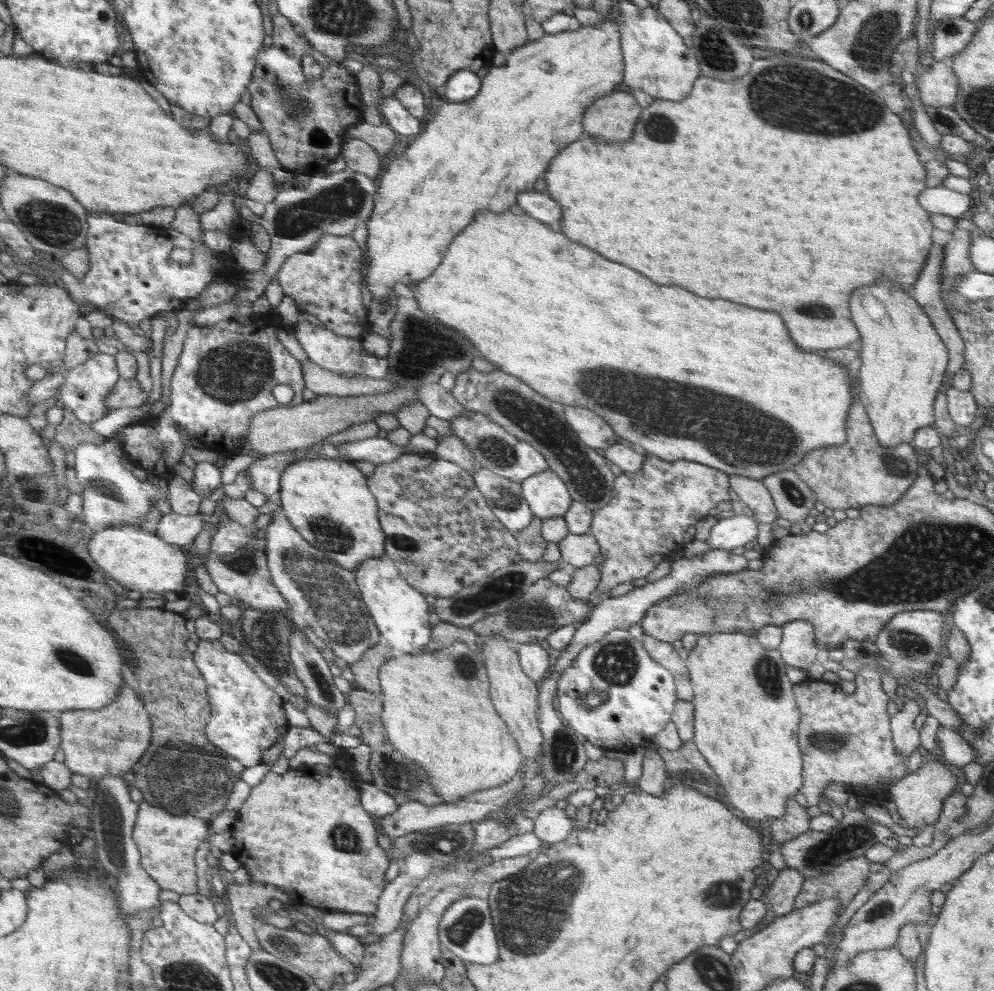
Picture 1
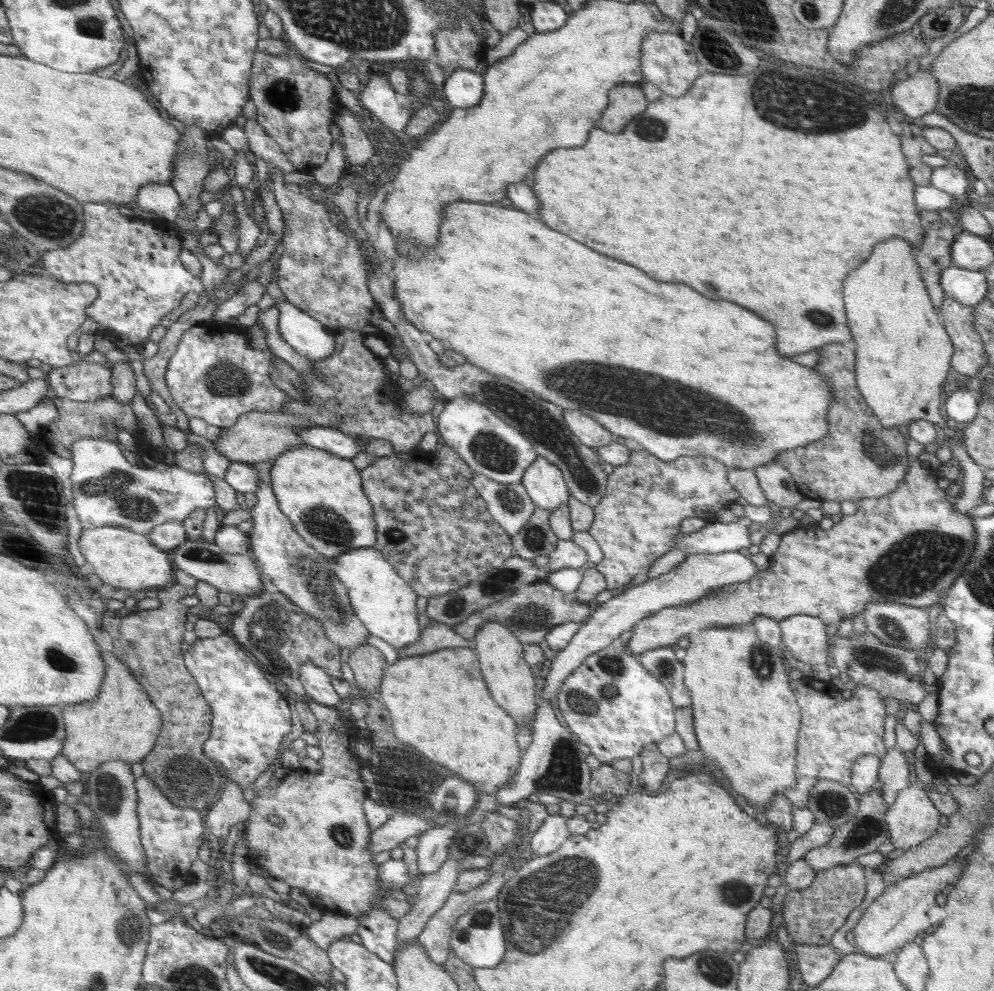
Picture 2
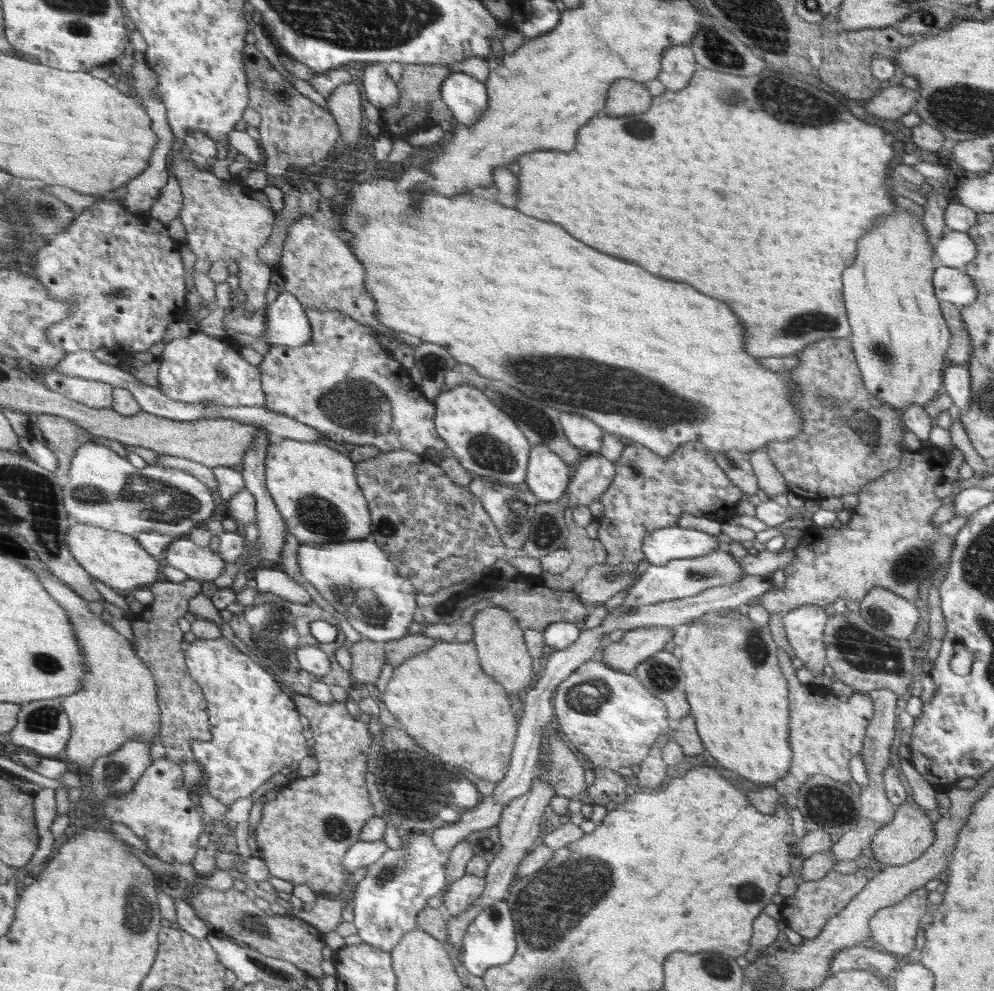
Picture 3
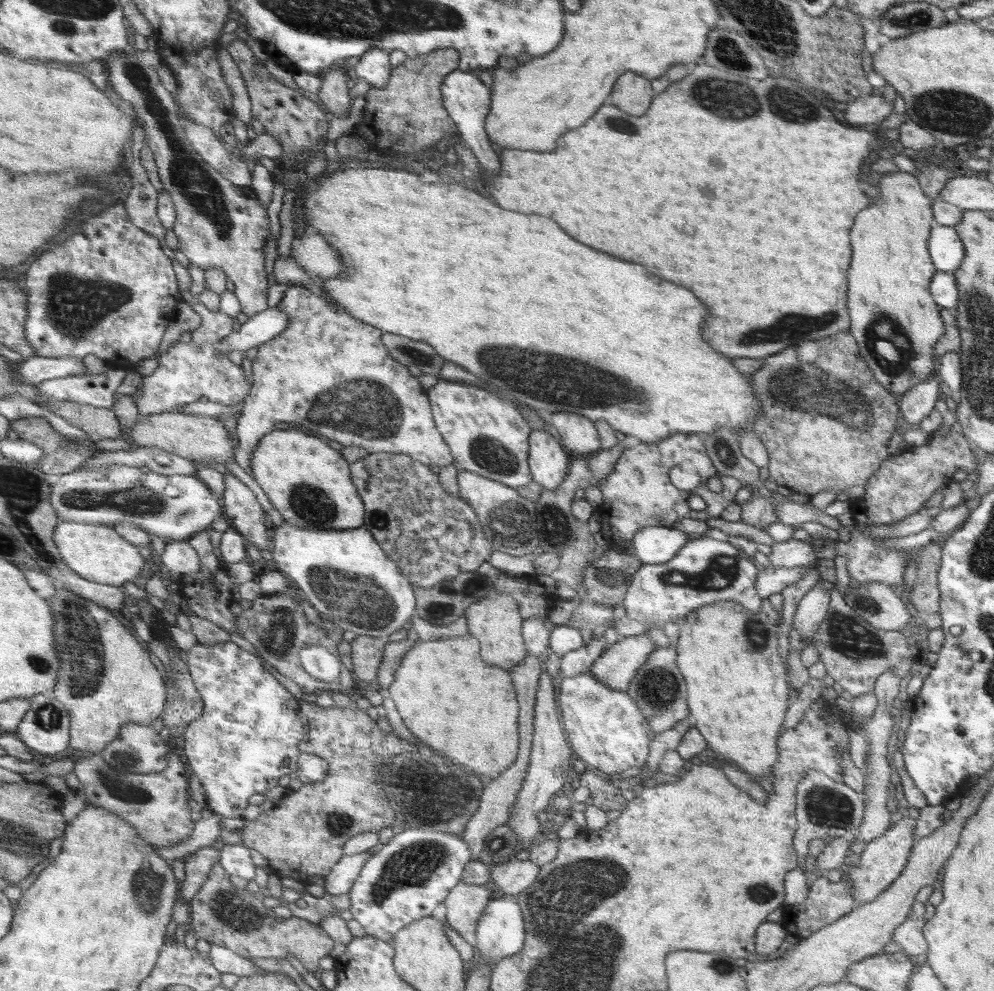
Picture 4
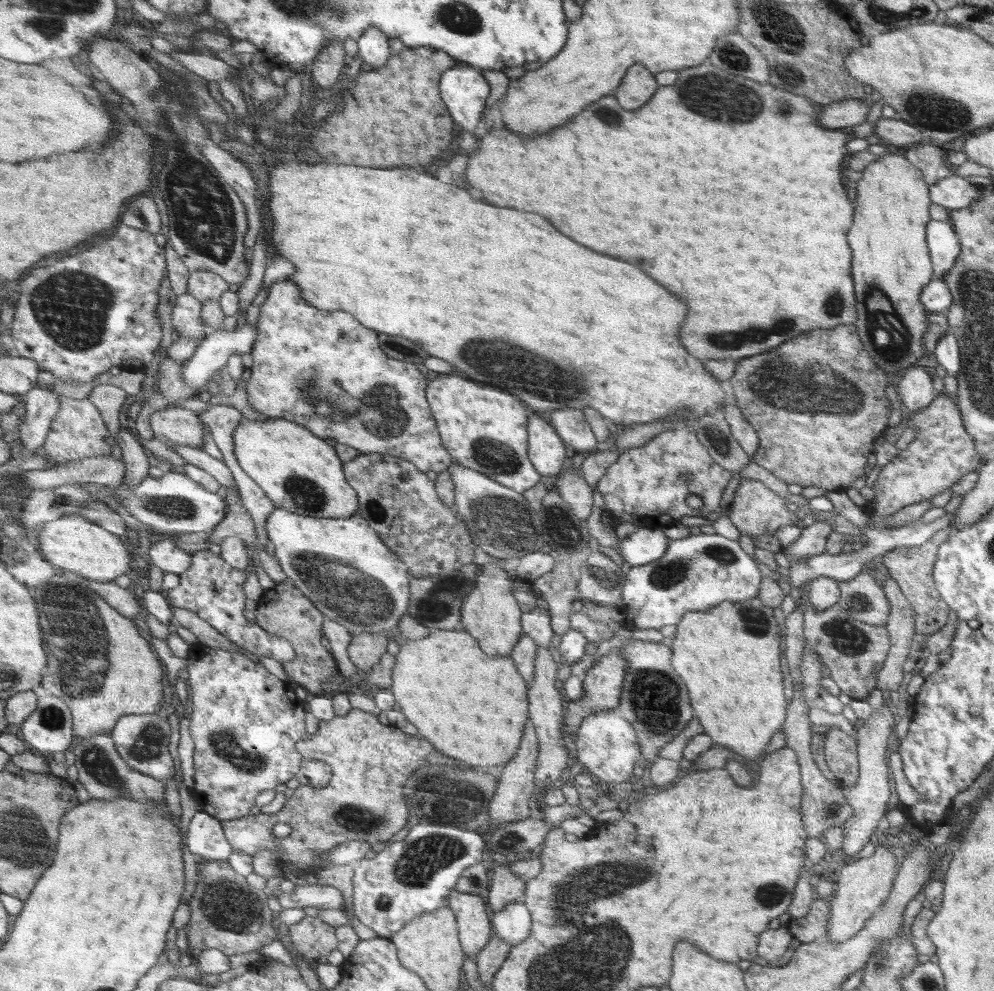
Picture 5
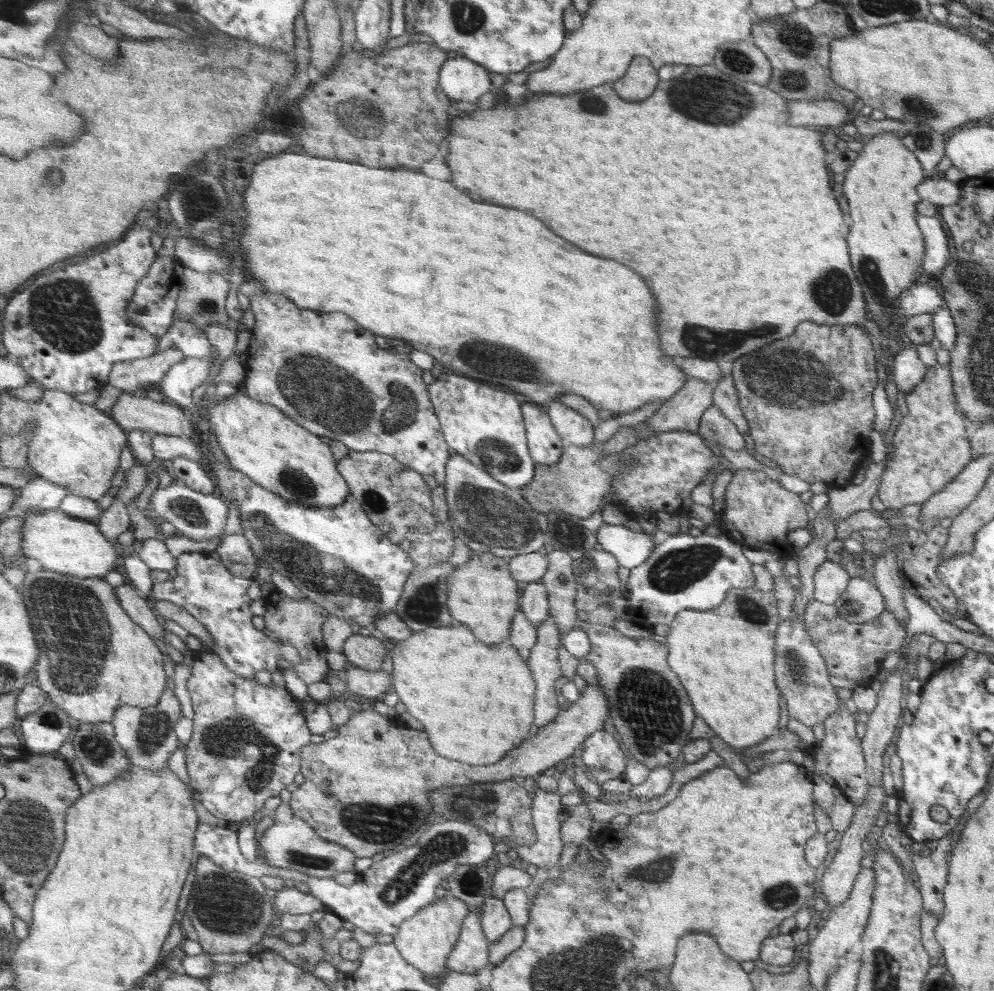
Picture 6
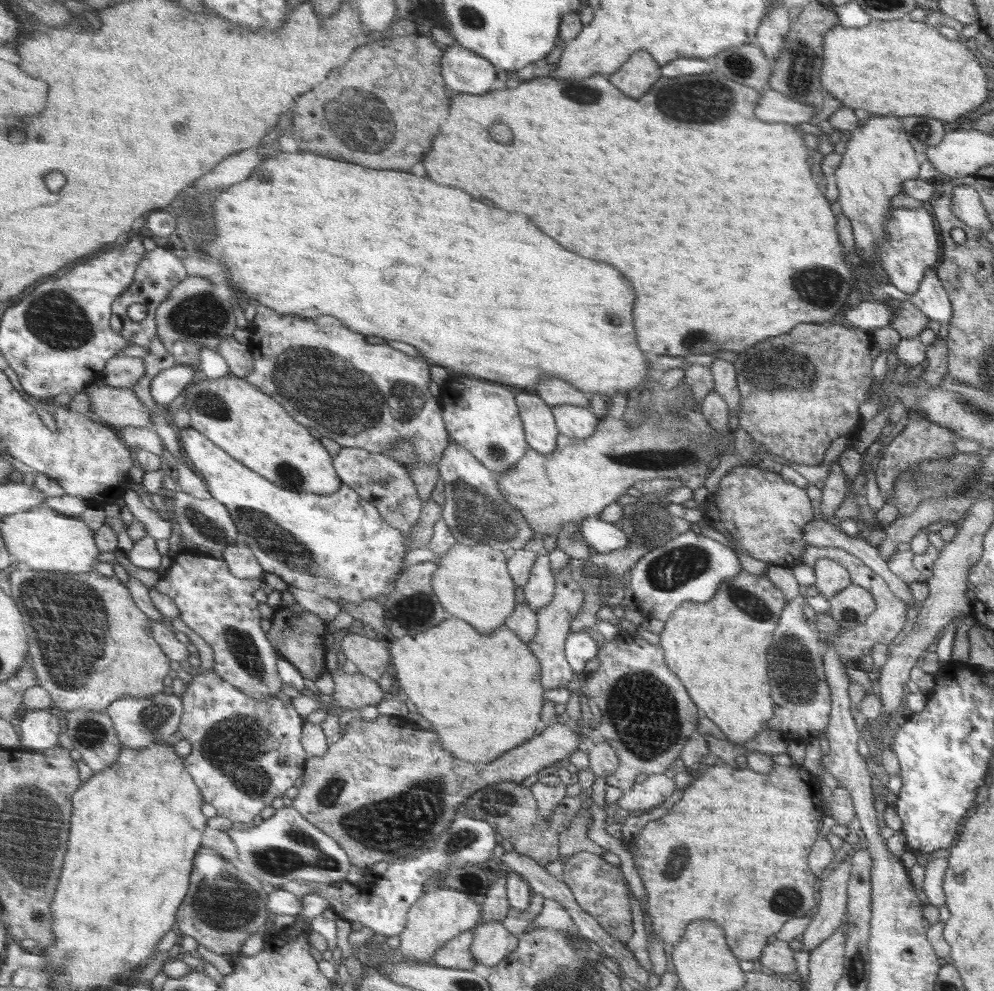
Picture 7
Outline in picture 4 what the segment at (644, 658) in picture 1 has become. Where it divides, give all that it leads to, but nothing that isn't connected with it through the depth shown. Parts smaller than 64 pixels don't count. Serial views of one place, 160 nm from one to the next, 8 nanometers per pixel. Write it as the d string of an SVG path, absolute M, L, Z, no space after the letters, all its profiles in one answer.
M589 671L566 677L559 685L561 721L577 759L613 778L633 767L646 766L650 741L656 732L649 728L648 719L630 693L610 688Z

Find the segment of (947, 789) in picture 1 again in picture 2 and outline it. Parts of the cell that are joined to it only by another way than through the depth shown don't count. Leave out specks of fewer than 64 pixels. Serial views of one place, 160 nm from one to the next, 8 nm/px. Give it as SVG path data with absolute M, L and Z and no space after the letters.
M918 759L914 762L916 771L916 781L910 784L908 789L898 793L896 801L890 805L885 814L885 822L888 826L890 834L890 844L896 848L896 854L907 851L909 848L918 846L920 843L928 841L928 838L936 835L938 829L938 820L940 820L940 810L930 800L930 790L934 788L932 785L932 774L930 767Z

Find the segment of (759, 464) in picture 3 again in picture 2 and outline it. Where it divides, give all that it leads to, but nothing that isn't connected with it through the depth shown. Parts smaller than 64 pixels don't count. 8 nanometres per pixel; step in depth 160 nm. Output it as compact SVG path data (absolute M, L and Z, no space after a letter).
M777 461L755 468L760 488L768 501L780 508L800 507L805 496L800 494L793 476Z

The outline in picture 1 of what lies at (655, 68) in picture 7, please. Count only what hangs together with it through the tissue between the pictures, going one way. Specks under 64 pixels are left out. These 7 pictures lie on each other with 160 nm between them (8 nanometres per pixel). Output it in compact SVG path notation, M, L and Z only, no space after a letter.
M624 91L598 99L589 110L584 116L584 128L593 139L607 143L628 142L644 111L633 93Z

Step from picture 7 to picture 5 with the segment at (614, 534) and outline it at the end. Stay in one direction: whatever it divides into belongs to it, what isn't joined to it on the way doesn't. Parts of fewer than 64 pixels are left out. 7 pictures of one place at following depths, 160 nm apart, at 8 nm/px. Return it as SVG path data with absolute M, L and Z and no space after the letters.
M637 528L618 541L620 556L631 567L650 564L666 554L668 537L660 529Z

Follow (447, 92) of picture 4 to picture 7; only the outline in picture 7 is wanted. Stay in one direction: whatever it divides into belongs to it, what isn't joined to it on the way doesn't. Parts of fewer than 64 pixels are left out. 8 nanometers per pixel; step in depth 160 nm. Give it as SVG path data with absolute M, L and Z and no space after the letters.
M454 43L442 59L442 76L453 93L481 95L496 80L496 67L477 52Z

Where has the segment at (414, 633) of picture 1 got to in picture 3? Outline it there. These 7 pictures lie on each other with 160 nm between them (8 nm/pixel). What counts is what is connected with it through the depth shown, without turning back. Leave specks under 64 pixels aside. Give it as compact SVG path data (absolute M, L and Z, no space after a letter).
M372 536L337 543L300 543L296 560L304 580L346 618L346 622L363 638L379 643L398 640L408 634L412 612L416 610L414 586L397 573Z

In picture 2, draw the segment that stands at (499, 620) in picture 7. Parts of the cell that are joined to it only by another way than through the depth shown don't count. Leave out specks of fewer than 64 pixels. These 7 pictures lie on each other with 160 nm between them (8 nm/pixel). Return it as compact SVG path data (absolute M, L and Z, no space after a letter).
M498 621L483 624L475 634L476 655L480 658L481 672L490 688L492 698L518 722L533 724L536 718L536 686L530 665L525 659L522 643L517 635Z

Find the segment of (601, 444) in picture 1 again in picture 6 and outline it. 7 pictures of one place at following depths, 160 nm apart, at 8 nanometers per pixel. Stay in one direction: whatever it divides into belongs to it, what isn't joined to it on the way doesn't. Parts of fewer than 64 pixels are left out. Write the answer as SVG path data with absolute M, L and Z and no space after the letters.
M558 400L548 403L546 408L557 432L568 444L581 447L593 442L594 427L582 414Z

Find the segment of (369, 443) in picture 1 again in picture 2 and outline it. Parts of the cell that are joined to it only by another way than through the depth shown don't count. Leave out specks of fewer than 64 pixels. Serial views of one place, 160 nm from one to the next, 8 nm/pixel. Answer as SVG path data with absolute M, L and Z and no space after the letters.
M329 427L304 428L300 430L300 437L308 446L351 459L358 452L365 452L365 447L360 446L360 439L348 436L338 429Z

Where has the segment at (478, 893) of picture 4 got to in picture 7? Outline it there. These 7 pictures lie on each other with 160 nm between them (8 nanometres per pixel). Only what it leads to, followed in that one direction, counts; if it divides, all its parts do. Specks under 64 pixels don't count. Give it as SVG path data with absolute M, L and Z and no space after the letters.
M472 929L461 932L460 935L449 940L436 952L436 955L432 957L431 963L446 968L472 970L477 965L469 949L472 941Z

